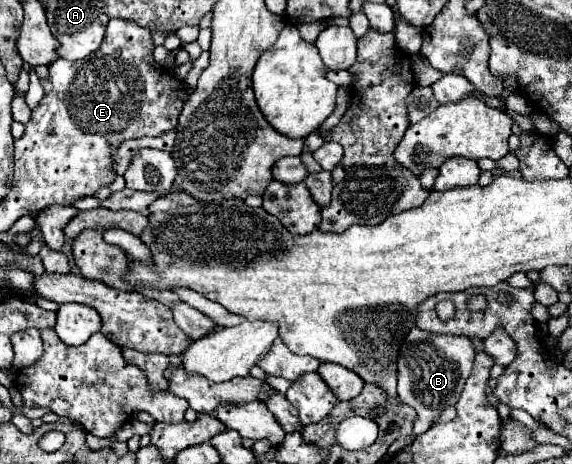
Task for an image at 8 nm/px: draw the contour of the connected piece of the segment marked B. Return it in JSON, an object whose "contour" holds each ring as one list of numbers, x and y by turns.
{"contour":[[419,327,411,329,399,351,397,395,405,405,413,407,419,413,419,419,415,421,415,429,413,429,415,437,425,433,433,425,433,419,439,417,443,409,459,401,463,385,471,373,473,359,475,359,473,341,465,335,459,337,439,335,439,333,423,331]]}

